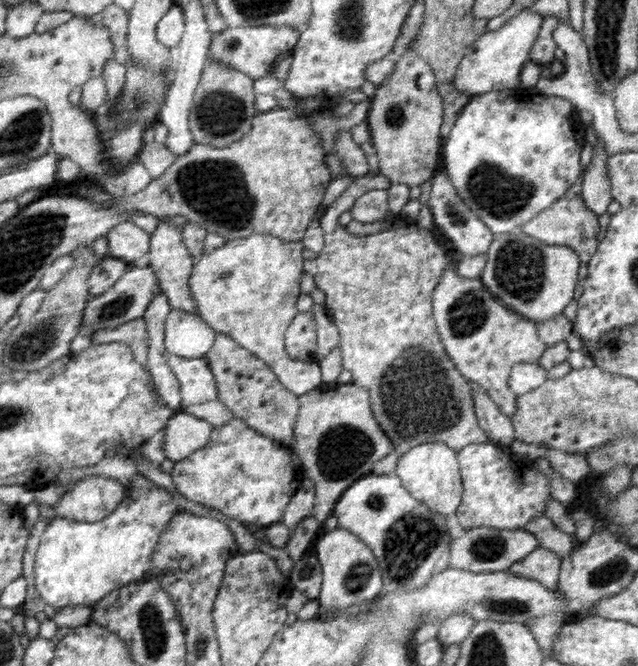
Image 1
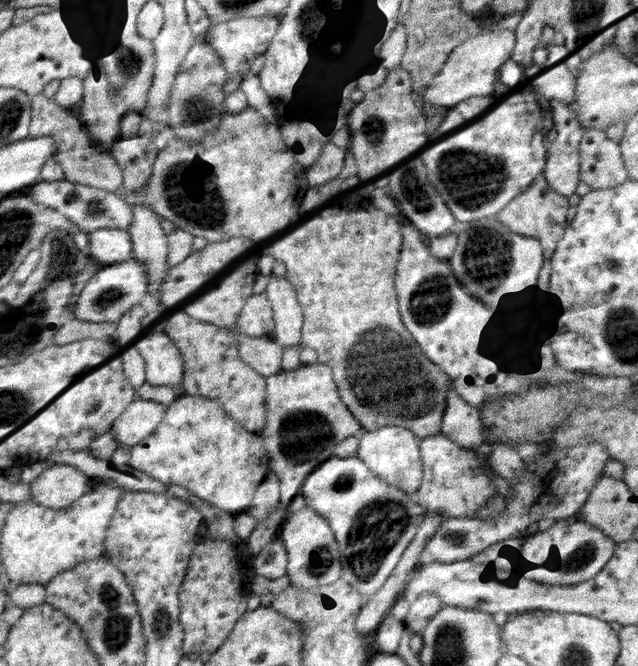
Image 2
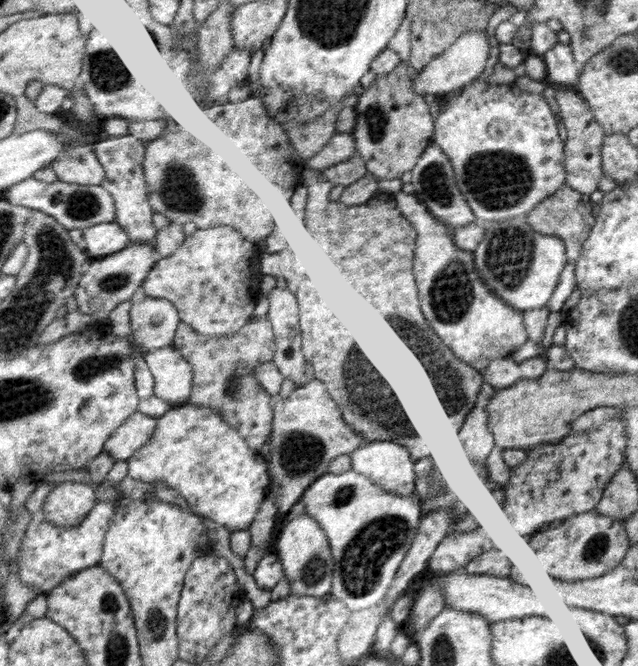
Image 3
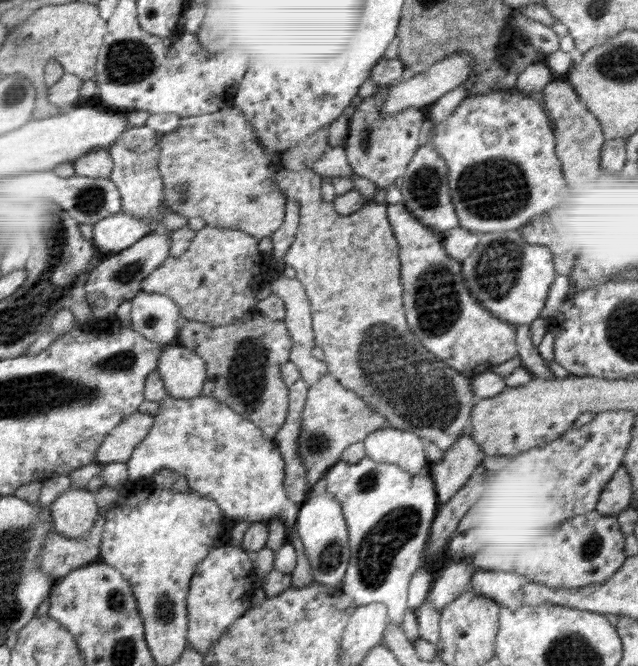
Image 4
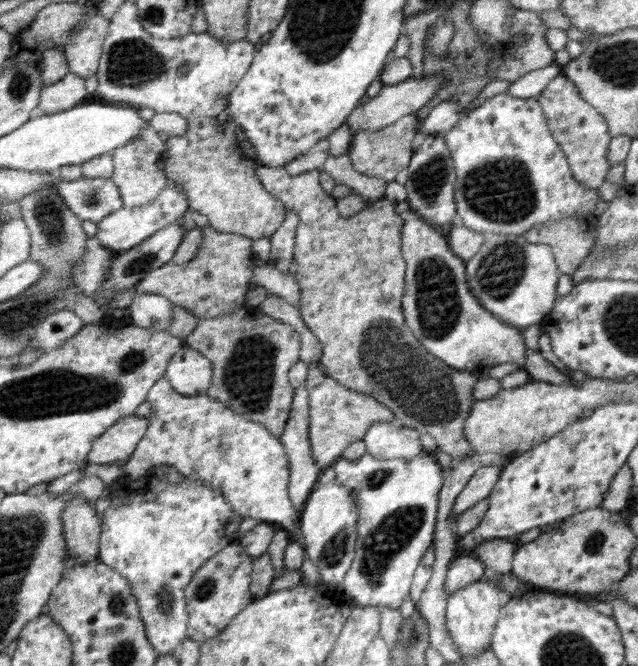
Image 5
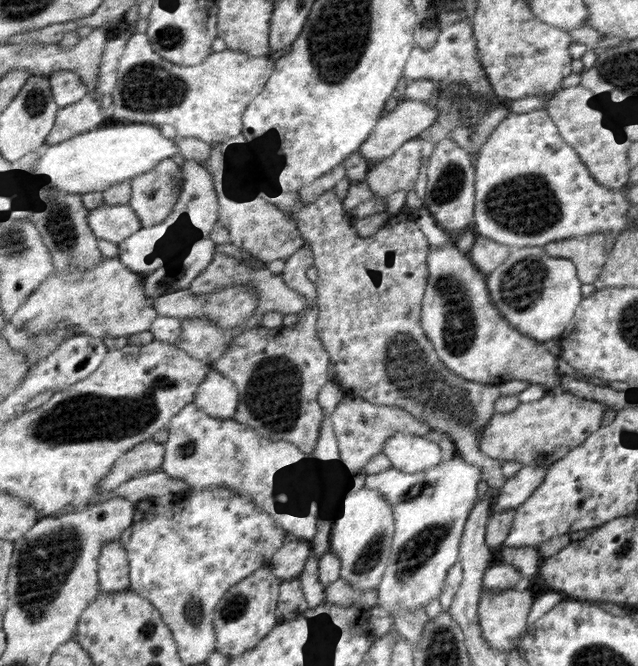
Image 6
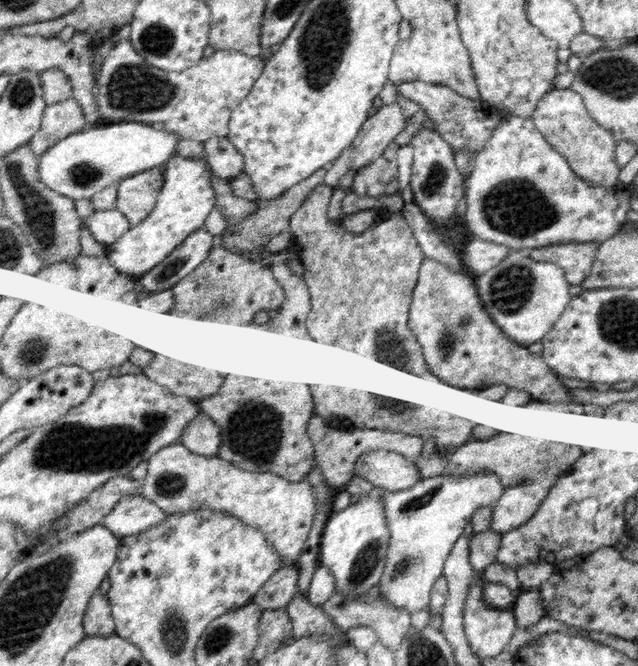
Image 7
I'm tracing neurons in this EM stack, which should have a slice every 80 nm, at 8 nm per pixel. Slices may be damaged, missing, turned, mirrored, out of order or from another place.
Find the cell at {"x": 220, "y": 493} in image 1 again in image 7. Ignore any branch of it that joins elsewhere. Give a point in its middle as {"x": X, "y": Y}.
{"x": 177, "y": 479}

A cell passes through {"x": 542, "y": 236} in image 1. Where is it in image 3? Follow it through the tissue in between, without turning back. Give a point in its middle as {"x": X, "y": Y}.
{"x": 568, "y": 216}

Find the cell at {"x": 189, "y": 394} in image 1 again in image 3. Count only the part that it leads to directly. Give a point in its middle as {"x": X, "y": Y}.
{"x": 173, "y": 376}

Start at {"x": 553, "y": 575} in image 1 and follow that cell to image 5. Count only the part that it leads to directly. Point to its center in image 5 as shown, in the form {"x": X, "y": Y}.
{"x": 498, "y": 554}

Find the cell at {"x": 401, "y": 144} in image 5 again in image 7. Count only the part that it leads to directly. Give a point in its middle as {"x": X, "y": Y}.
{"x": 373, "y": 181}

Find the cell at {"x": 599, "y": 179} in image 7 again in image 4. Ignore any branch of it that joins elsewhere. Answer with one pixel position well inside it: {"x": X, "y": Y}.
{"x": 580, "y": 136}

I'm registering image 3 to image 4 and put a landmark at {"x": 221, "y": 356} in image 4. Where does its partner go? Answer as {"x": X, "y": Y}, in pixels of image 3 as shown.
{"x": 214, "y": 361}

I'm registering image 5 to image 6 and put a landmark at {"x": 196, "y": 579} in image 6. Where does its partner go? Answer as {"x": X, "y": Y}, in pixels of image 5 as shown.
{"x": 169, "y": 557}

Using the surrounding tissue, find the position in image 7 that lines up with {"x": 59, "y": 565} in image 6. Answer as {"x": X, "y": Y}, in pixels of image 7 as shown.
{"x": 39, "y": 608}

